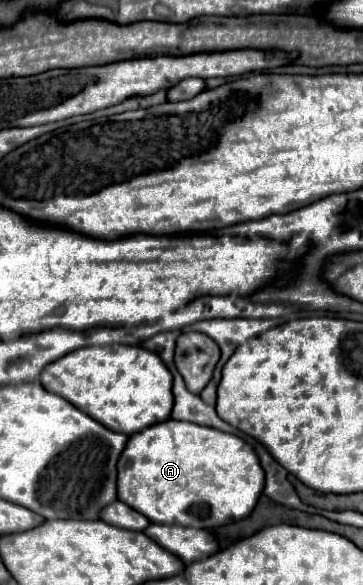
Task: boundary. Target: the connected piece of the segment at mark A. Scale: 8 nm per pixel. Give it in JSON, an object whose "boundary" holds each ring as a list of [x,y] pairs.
{"boundary":[[[168,419],[162,423],[156,423],[148,429],[142,429],[134,435],[130,435],[124,453],[120,453],[120,461],[118,461],[118,499],[124,501],[128,507],[136,509],[138,513],[144,513],[144,517],[148,517],[148,521],[152,523],[164,523],[164,525],[188,525],[188,527],[198,527],[198,529],[212,529],[212,527],[220,527],[226,523],[234,523],[240,521],[244,517],[248,517],[260,497],[264,489],[264,471],[260,467],[260,461],[254,453],[254,449],[240,437],[224,433],[224,431],[216,431],[212,427],[204,427],[204,425],[196,425],[196,423],[188,423],[188,421],[176,421],[176,419]]]}

